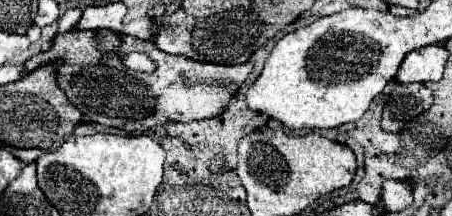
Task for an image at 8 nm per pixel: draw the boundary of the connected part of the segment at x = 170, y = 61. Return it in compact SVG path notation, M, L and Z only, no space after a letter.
M68 31L68 33L56 35L54 45L48 51L40 51L34 57L30 57L26 61L26 71L22 73L22 77L26 73L30 73L32 69L42 67L46 63L58 63L60 65L58 85L60 85L60 89L66 91L68 99L82 111L86 121L100 123L106 127L116 127L126 133L142 133L142 131L148 131L148 129L168 123L168 121L202 121L202 119L212 119L216 115L222 115L226 111L228 103L232 101L232 95L236 95L236 91L242 87L242 83L246 81L246 77L252 71L252 63L244 63L244 65L200 63L200 61L192 61L182 55L168 55L168 53L160 51L154 45L154 41L140 41L132 35L124 35L120 53L128 55L132 51L142 51L150 59L154 59L158 65L156 71L150 75L138 73L138 71L124 67L124 63L120 61L118 55L102 55L96 47L96 31Z

